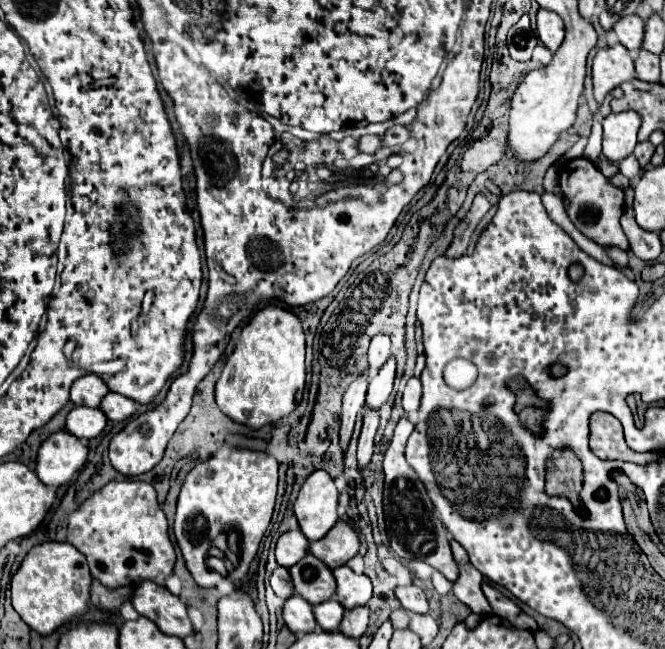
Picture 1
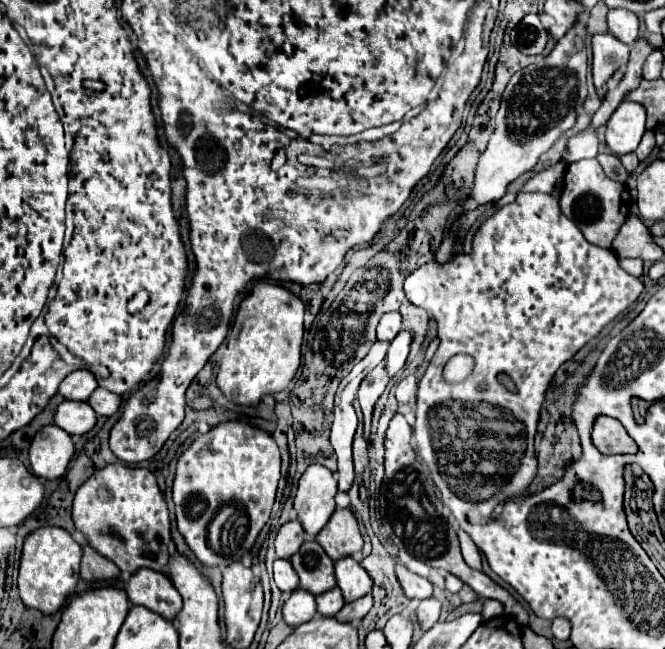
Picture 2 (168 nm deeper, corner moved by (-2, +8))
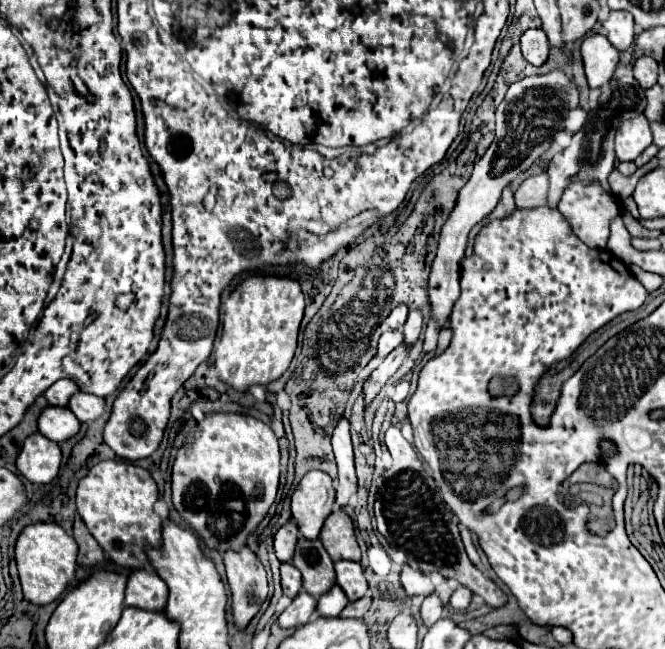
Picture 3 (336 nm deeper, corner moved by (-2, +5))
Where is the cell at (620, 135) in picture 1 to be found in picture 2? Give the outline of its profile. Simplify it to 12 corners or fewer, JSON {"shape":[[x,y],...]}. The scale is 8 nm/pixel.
{"shape":[[620,103],[606,123],[614,155],[636,151],[646,127],[640,103]]}

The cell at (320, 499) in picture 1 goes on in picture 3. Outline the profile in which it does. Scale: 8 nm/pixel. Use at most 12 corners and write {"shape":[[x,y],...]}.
{"shape":[[310,470],[292,494],[292,516],[316,540],[334,506],[332,478]]}

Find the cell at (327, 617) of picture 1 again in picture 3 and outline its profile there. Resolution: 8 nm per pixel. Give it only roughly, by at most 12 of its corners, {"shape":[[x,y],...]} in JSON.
{"shape":[[334,584],[320,596],[320,616],[338,616],[348,604],[344,590]]}

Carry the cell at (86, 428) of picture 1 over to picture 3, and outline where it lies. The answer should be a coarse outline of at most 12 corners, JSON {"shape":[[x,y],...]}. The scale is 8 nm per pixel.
{"shape":[[46,406],[38,416],[38,432],[64,442],[80,430],[66,408]]}

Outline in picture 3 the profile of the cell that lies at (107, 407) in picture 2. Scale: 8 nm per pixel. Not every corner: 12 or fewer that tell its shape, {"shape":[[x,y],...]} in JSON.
{"shape":[[76,392],[66,408],[82,424],[104,414],[104,398]]}

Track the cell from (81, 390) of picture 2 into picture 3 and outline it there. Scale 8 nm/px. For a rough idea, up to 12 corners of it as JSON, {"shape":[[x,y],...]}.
{"shape":[[68,378],[54,382],[44,392],[50,406],[66,406],[78,392]]}

